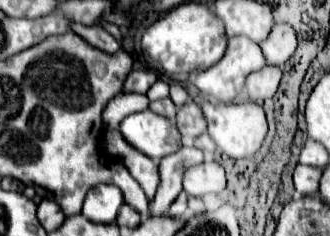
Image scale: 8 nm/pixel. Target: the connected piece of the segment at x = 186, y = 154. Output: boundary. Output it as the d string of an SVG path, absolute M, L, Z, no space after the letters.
M179 148L175 154L165 156L159 162L159 188L149 204L149 214L151 216L165 216L169 206L173 204L173 200L179 196L181 192L181 180L183 180L183 172L193 166L193 164L201 164L203 162L203 152L199 148Z

